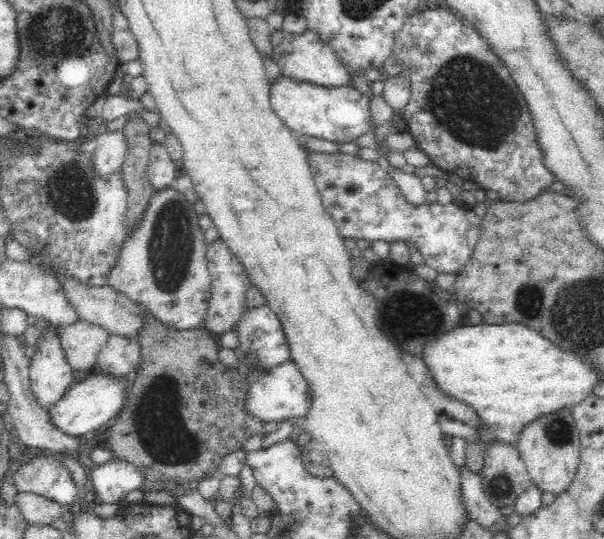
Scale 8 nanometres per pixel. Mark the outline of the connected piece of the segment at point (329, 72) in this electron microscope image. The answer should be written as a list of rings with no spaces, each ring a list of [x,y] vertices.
[[[307,30],[301,35],[284,34],[283,41],[275,47],[272,60],[283,76],[325,87],[341,87],[351,83],[352,76],[335,50],[319,34]]]

